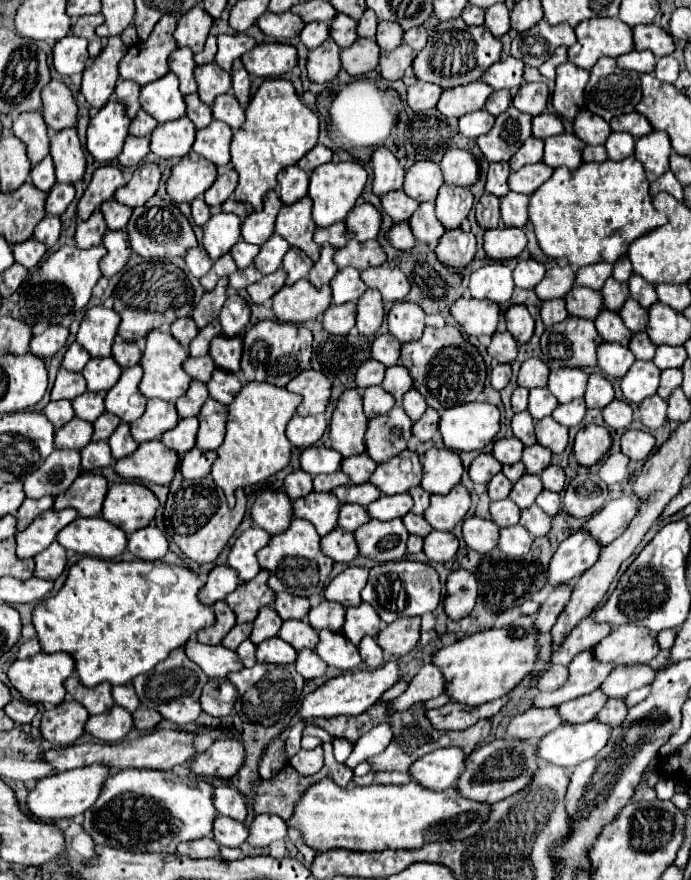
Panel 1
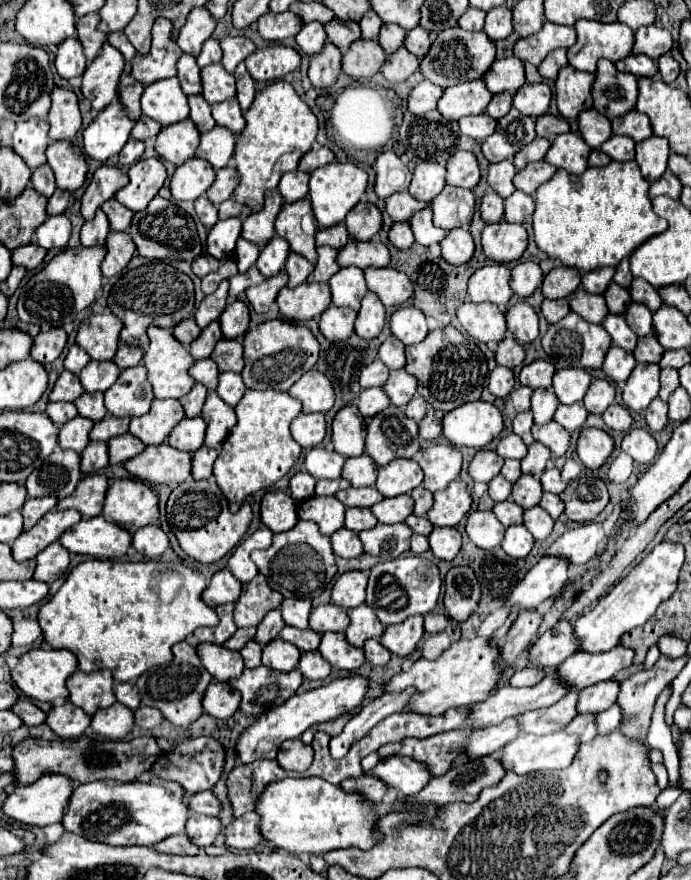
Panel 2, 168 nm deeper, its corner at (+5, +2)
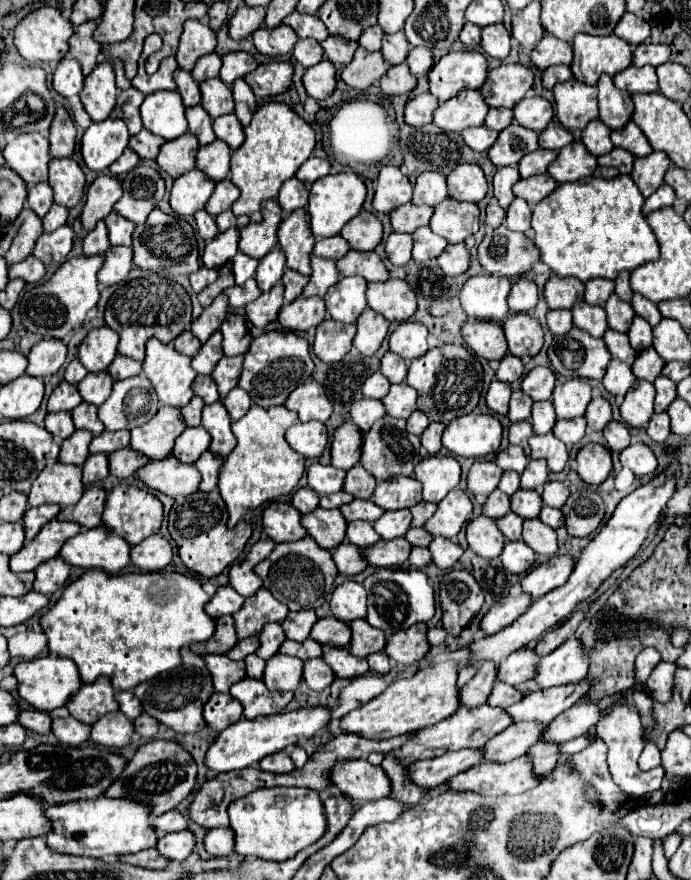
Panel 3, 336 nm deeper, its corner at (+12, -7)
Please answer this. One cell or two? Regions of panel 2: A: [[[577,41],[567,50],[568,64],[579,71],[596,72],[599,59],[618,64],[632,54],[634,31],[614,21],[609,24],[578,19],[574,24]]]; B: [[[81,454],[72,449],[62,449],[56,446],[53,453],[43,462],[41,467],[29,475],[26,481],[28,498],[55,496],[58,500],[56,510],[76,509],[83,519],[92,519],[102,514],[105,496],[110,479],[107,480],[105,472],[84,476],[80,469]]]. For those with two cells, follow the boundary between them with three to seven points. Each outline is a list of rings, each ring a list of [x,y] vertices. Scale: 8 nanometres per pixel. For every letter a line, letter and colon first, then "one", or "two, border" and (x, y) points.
A: one
B: two, border (84, 476), (71, 494), (58, 500)

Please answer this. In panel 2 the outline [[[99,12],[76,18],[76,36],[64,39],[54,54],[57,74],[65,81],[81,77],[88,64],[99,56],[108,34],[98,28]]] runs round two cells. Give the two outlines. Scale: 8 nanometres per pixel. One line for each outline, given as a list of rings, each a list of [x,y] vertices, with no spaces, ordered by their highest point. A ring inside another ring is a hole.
[[[99,12],[76,18],[76,37],[83,46],[86,62],[91,64],[99,56],[102,45],[108,39],[108,34],[98,28]]]
[[[76,36],[64,39],[54,54],[57,74],[65,81],[81,77],[88,66],[83,46]]]

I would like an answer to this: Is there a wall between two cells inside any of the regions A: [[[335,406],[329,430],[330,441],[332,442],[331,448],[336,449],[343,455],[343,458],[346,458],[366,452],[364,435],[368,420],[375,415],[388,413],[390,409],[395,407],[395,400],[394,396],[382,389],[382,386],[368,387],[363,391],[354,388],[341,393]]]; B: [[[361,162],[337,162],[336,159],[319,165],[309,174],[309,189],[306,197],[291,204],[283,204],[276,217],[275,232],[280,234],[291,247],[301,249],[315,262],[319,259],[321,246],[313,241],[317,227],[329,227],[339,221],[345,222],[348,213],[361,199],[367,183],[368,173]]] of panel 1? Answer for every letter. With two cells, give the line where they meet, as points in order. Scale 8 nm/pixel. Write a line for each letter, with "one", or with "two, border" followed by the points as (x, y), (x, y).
A: two, border (362, 391), (362, 410), (368, 419)
B: two, border (307, 195), (312, 203), (310, 210), (311, 219), (317, 226)

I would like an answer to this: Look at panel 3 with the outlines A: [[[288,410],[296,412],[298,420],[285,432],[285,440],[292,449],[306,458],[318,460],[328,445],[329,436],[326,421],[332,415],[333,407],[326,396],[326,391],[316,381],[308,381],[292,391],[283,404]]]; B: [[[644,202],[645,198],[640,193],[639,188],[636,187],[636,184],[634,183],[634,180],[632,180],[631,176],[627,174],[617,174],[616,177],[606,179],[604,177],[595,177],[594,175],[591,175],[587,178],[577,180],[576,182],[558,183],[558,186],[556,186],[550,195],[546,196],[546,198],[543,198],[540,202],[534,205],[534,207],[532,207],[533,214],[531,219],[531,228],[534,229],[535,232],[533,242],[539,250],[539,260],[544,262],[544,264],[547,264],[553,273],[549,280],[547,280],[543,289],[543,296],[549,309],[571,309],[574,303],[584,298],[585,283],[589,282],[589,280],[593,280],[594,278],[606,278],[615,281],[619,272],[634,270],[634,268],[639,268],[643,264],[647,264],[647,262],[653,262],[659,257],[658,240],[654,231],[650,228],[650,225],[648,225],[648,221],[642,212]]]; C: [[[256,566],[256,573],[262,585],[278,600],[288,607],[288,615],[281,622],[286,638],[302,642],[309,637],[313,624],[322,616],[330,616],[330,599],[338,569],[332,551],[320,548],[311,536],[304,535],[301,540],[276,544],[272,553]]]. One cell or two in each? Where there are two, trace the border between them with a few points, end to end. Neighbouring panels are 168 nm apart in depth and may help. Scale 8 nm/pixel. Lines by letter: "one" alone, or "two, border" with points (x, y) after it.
A: two, border (298, 421), (317, 419), (324, 423)
B: two, border (553, 274), (562, 277), (577, 277), (584, 283)
C: two, border (289, 611), (310, 609), (315, 614)

